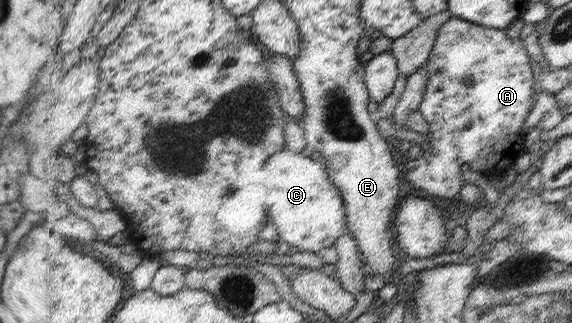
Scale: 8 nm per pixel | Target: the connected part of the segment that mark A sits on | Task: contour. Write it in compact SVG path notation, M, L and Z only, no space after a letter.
M452 17L440 30L434 53L427 64L430 84L421 112L429 123L431 143L423 147L423 154L416 159L404 159L404 177L416 188L426 190L431 197L457 198L466 186L464 164L470 164L473 172L494 178L504 176L524 151L524 134L520 134L532 107L532 64L528 50L520 38L510 38L506 30L480 25L462 17Z

